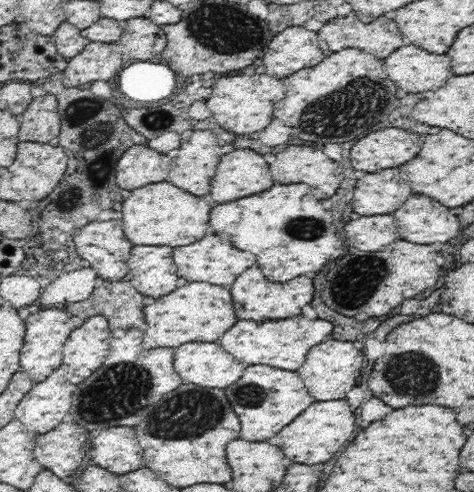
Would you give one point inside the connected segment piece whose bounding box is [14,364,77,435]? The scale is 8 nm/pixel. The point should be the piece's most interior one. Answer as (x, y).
(44, 407)

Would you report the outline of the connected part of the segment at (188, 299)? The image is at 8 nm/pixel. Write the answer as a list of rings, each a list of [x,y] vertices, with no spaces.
[[[187,282],[178,287],[174,292],[158,298],[153,304],[144,307],[145,322],[149,328],[144,332],[143,345],[147,349],[175,348],[187,342],[216,342],[230,326],[234,326],[234,306],[232,297],[227,287],[212,286],[208,282]]]

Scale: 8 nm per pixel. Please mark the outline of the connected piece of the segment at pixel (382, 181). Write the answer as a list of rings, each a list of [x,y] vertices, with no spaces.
[[[398,167],[366,173],[351,194],[353,211],[360,216],[391,215],[412,194]]]

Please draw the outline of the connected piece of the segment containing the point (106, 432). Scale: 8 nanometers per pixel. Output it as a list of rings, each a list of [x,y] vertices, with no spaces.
[[[110,427],[96,432],[90,440],[92,464],[115,475],[125,475],[144,467],[143,449],[133,427]]]

